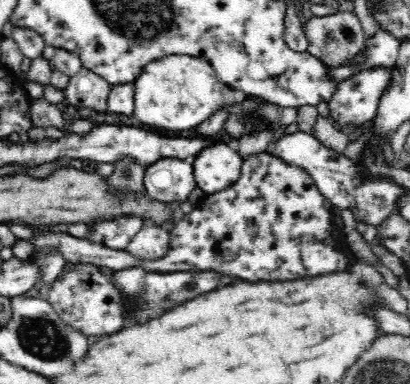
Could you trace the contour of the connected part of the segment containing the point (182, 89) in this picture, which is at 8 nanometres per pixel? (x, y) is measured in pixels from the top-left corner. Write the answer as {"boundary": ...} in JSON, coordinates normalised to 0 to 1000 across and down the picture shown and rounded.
{"boundary":[[[415,141],[402,151],[373,154],[344,180],[344,193],[337,193],[327,214],[329,307],[339,307],[349,323],[368,323],[407,339],[476,336],[476,328],[515,307],[515,297],[524,297],[549,271],[546,258],[539,255],[544,224],[505,154],[459,141]]]}

